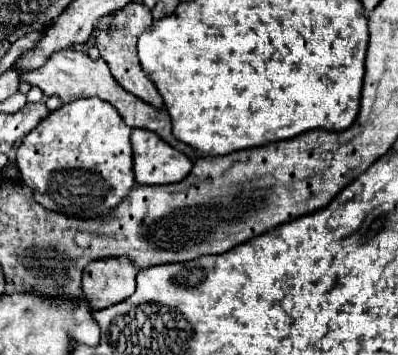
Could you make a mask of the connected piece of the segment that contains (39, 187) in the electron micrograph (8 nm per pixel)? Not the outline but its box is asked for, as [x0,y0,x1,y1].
[17,99,135,219]

